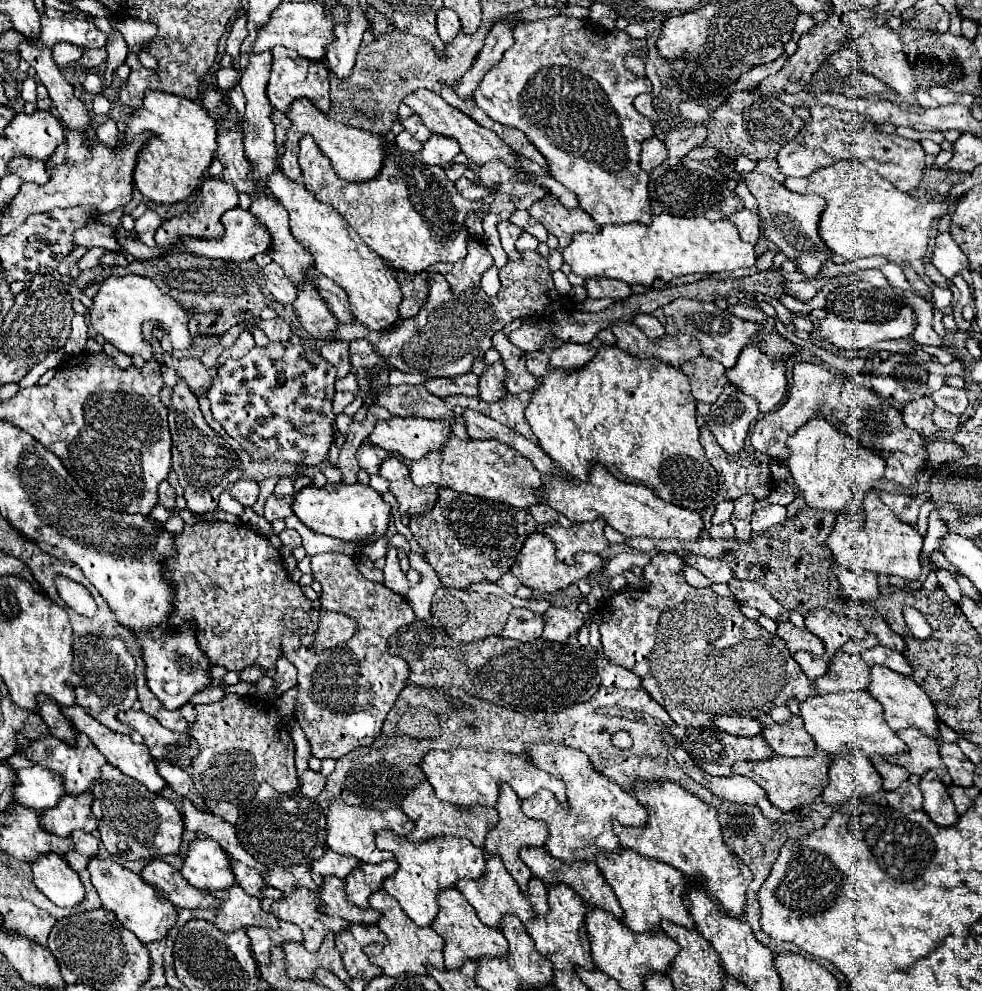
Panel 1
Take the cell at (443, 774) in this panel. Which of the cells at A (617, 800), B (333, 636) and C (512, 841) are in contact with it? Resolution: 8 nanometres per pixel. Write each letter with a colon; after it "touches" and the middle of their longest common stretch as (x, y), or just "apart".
A: touches (551, 791)
B: apart
C: touches (510, 787)

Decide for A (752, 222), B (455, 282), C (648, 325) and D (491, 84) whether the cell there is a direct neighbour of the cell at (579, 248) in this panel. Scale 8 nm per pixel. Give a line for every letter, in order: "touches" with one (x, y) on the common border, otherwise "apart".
A: touches (739, 232)
B: apart
C: apart
D: touches (630, 222)

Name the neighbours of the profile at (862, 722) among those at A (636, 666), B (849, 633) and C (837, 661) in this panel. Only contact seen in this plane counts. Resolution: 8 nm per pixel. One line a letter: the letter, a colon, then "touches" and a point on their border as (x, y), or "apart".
A: touches (808, 696)
B: apart
C: touches (840, 691)

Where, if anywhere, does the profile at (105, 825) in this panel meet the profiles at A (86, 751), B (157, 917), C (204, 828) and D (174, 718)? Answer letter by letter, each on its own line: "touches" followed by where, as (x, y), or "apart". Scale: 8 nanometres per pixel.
A: touches (101, 776)
B: touches (118, 860)
C: touches (183, 821)
D: apart

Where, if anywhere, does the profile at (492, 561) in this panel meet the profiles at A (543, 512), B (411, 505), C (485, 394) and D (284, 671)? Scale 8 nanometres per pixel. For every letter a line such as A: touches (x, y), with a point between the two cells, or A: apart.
A: touches (533, 517)
B: touches (432, 506)
C: apart
D: apart

